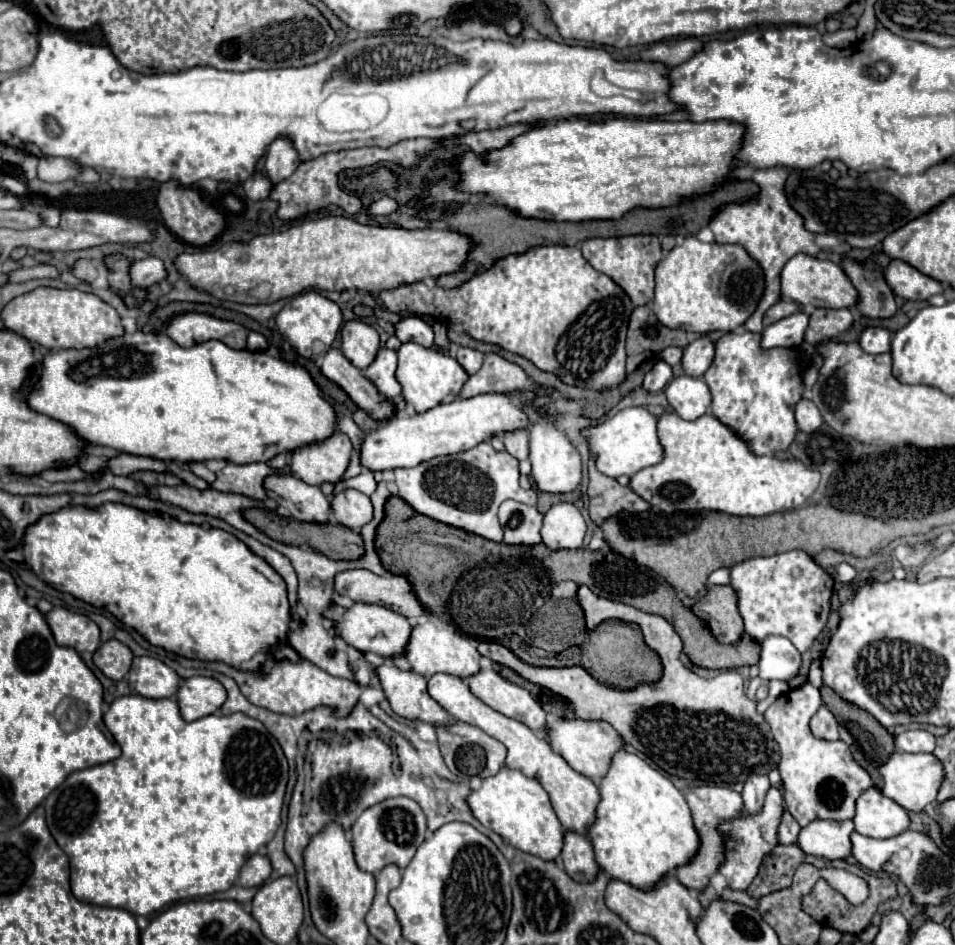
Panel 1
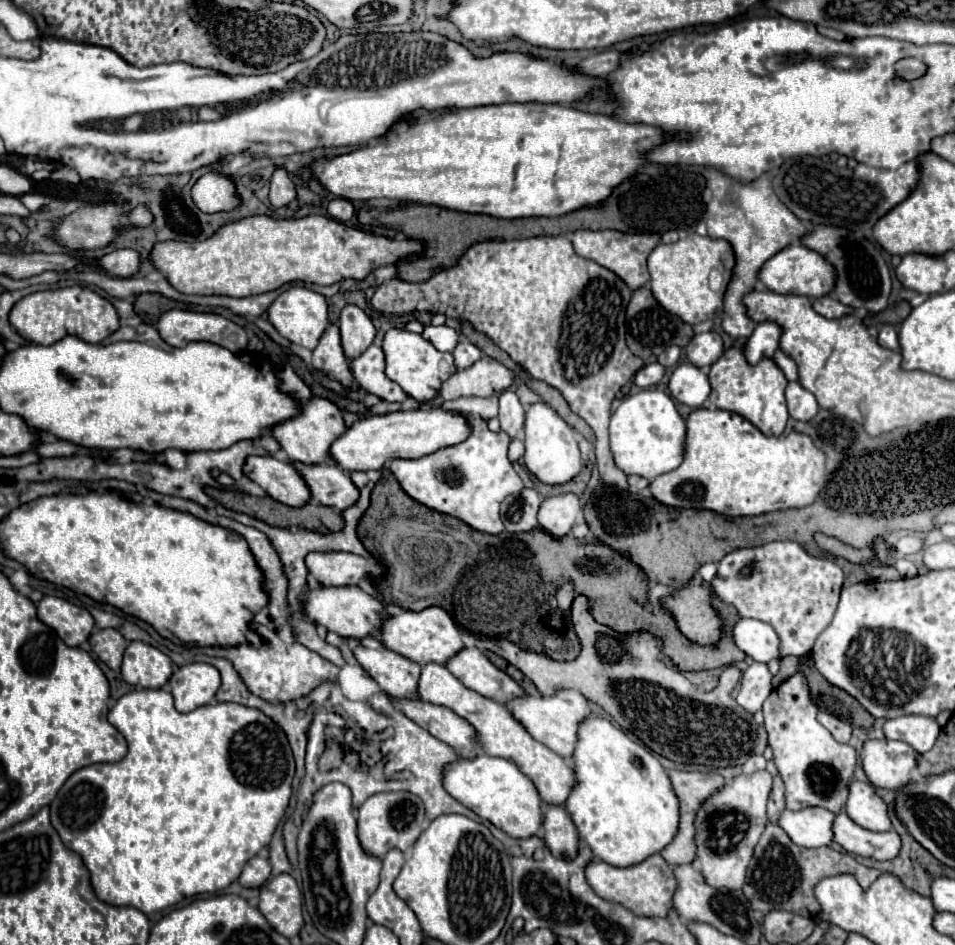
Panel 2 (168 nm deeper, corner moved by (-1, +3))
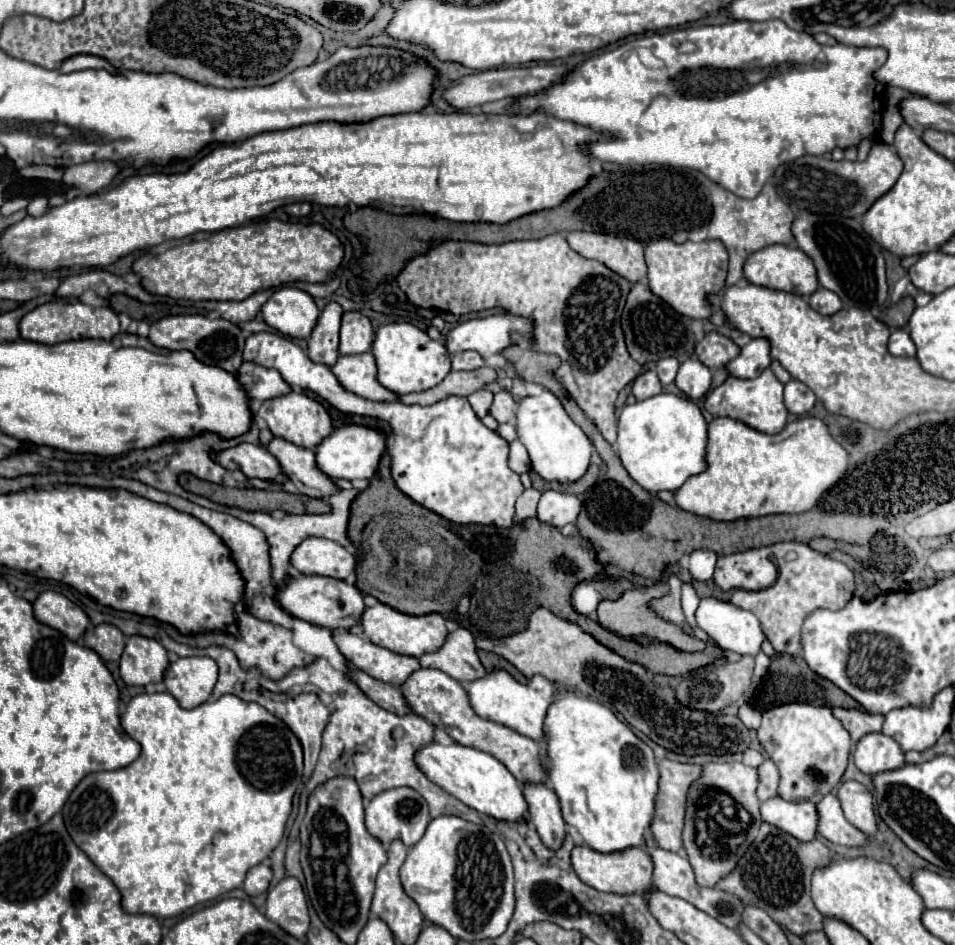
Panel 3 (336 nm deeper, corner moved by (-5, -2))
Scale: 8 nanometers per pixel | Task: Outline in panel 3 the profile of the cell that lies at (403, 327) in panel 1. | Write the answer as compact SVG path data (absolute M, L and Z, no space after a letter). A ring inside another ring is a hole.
M508 314L468 320L452 328L446 336L446 350L450 354L474 350L482 358L500 354L508 344L526 344L532 330L532 320Z

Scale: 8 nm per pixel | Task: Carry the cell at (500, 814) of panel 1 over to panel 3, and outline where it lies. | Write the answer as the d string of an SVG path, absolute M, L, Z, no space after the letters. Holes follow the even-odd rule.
M434 742L416 754L416 764L434 784L438 784L442 790L446 790L448 794L452 794L454 798L458 798L460 802L482 814L488 814L504 822L526 818L528 804L522 792L522 784L512 776L512 772L500 760L496 760L486 752L462 744L442 746Z

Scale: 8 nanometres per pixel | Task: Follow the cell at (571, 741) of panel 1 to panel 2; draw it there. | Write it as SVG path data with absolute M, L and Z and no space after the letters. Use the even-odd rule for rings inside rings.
M556 689L554 695L550 697L534 697L534 695L522 695L516 697L508 703L508 709L512 713L512 717L522 723L522 727L542 745L546 745L548 749L552 749L554 753L558 753L564 759L570 759L572 751L574 751L574 739L576 739L576 727L578 727L578 719L582 719L582 715L586 715L588 701L582 693L574 691L574 689Z

